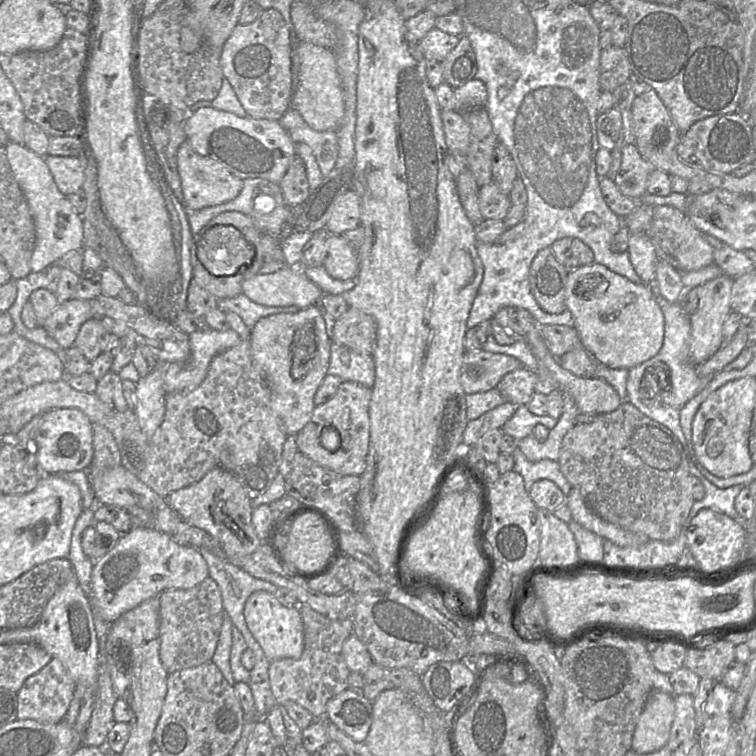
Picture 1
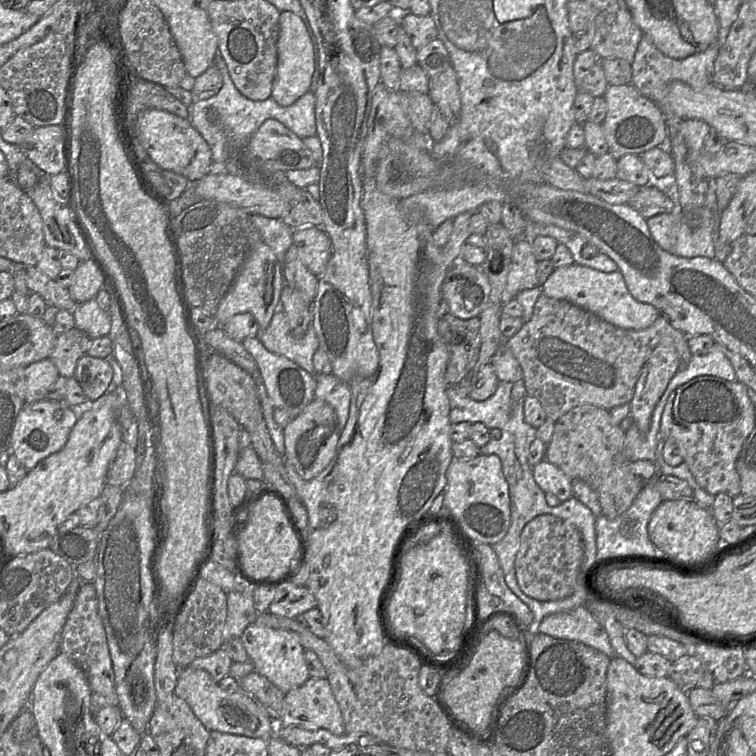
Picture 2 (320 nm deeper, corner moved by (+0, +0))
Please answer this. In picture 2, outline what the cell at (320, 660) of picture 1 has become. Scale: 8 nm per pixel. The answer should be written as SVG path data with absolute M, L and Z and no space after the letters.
M284 583L276 587L276 594L268 611L274 615L295 619L316 607L316 599L307 587Z

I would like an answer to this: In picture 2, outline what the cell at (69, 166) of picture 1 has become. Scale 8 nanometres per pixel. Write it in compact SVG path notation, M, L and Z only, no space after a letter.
M59 125L35 127L30 137L18 148L48 176L63 171L65 136Z

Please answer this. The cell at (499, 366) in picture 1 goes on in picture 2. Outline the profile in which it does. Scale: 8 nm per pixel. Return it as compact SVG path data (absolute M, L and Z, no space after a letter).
M542 293L534 305L531 319L513 337L505 340L505 344L521 366L527 395L535 397L541 403L547 418L556 421L581 405L591 404L610 411L616 406L629 403L641 369L659 343L672 343L679 356L679 370L685 369L692 356L687 338L687 335L673 328L661 314L645 329L624 329L573 303L550 298Z

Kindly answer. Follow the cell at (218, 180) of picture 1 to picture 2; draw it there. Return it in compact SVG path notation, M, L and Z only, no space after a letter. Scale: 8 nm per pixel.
M146 109L137 116L135 125L128 121L130 140L137 137L139 144L152 160L164 170L183 175L190 183L209 174L213 162L209 145L188 119L158 109Z

